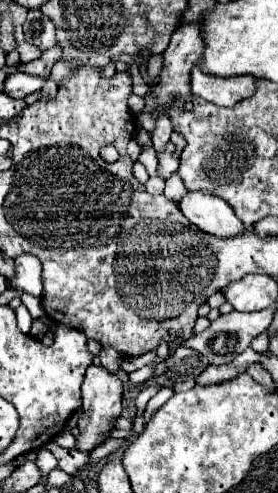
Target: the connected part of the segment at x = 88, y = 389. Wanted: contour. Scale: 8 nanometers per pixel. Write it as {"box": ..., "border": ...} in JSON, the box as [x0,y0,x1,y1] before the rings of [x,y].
{"box":[77,364,123,450],"border":[[[91,364],[85,372],[85,380],[83,380],[83,418],[77,422],[81,434],[77,438],[77,448],[79,450],[93,450],[101,444],[101,436],[107,434],[111,430],[109,420],[117,418],[121,412],[121,398],[123,398],[123,382],[119,380],[117,374],[109,372],[103,366],[95,366]]]}

